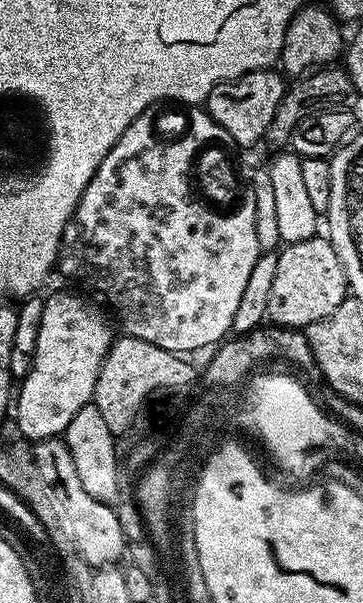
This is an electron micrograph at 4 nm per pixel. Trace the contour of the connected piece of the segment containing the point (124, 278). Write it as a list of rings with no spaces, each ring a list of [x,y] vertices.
[[[192,107],[188,112],[191,113],[187,116],[187,129],[180,136],[173,137],[172,140],[166,140],[161,133],[155,132],[155,123],[159,120],[155,110],[142,112],[137,114],[137,118],[133,118],[133,122],[125,130],[125,134],[121,134],[121,138],[117,138],[117,142],[111,147],[109,154],[105,154],[101,166],[97,166],[89,186],[85,186],[79,199],[79,205],[75,208],[71,221],[67,223],[63,231],[57,261],[57,272],[68,276],[71,280],[76,280],[79,284],[84,284],[88,288],[88,290],[86,289],[88,293],[96,292],[97,295],[107,299],[106,307],[110,309],[113,316],[113,311],[115,311],[114,319],[117,324],[117,319],[119,319],[119,324],[123,327],[122,331],[126,335],[141,338],[141,342],[153,342],[153,346],[161,346],[161,350],[180,354],[191,354],[187,352],[195,352],[198,348],[208,347],[207,349],[210,349],[212,346],[218,345],[231,332],[233,313],[237,311],[237,306],[241,303],[241,293],[244,292],[245,286],[249,282],[249,273],[261,255],[261,249],[257,242],[257,206],[250,194],[244,195],[243,201],[240,199],[234,205],[236,208],[232,212],[214,212],[216,209],[210,203],[204,202],[202,199],[199,199],[200,201],[191,200],[191,184],[193,186],[191,175],[197,157],[208,146],[230,145],[232,138],[229,130],[222,128],[216,120],[212,120],[210,114],[202,107]]]

